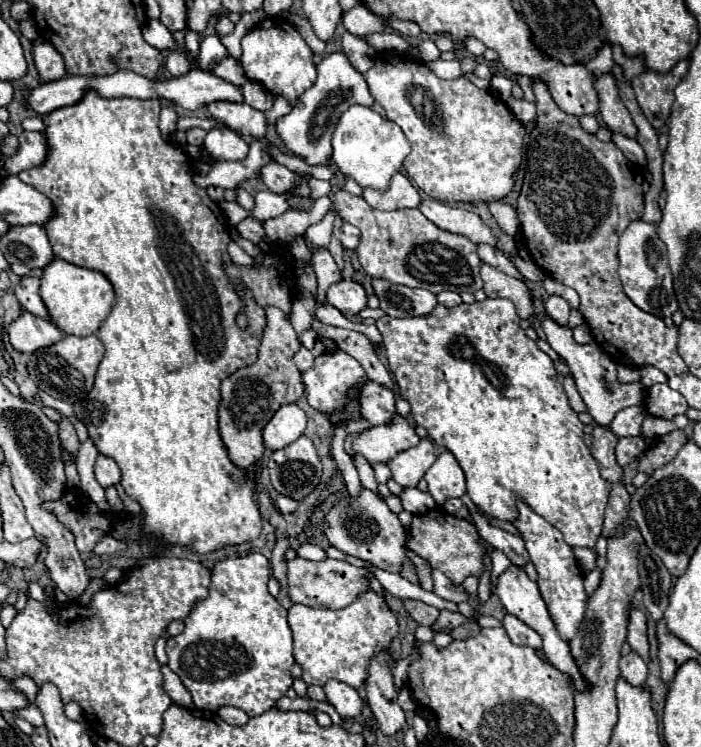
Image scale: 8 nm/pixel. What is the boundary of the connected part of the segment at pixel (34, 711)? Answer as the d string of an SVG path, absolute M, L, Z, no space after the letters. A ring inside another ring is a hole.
M29 704L29 706L25 706L25 708L19 708L17 712L15 712L19 718L23 718L23 720L27 720L27 722L31 722L33 726L43 726L43 714L41 714L41 710L37 708L37 704Z

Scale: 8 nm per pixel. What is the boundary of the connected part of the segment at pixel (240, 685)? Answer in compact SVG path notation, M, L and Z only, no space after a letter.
M259 552L217 562L211 576L209 596L195 604L191 614L185 618L185 630L179 636L167 640L167 666L181 678L195 702L195 708L217 712L221 706L235 706L249 716L259 716L267 708L275 706L275 702L285 696L287 688L291 688L291 666L295 662L291 654L293 638L287 624L287 610L267 590L269 576L269 560Z

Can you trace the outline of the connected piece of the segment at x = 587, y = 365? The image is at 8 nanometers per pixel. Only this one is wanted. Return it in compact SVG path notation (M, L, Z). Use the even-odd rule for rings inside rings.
M547 314L541 316L541 326L547 334L547 342L551 344L551 348L567 362L569 370L571 370L571 376L575 378L575 384L577 384L577 390L583 398L583 402L587 404L587 412L593 416L593 420L597 424L603 424L603 426L609 426L611 422L611 416L615 416L615 412L627 408L627 406L641 406L643 404L643 384L641 382L635 382L635 384L619 384L615 380L615 362L595 344L577 344L573 338L571 338L571 328L565 328L565 326L559 326L555 324Z

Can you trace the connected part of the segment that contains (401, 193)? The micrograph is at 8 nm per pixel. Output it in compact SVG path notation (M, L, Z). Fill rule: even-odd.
M397 172L391 178L391 186L385 192L365 188L363 198L371 208L377 210L399 210L399 208L417 208L421 204L421 196L417 188L411 184L407 176Z

